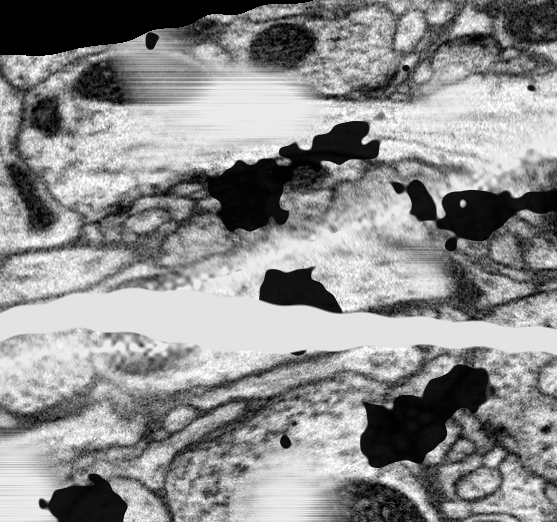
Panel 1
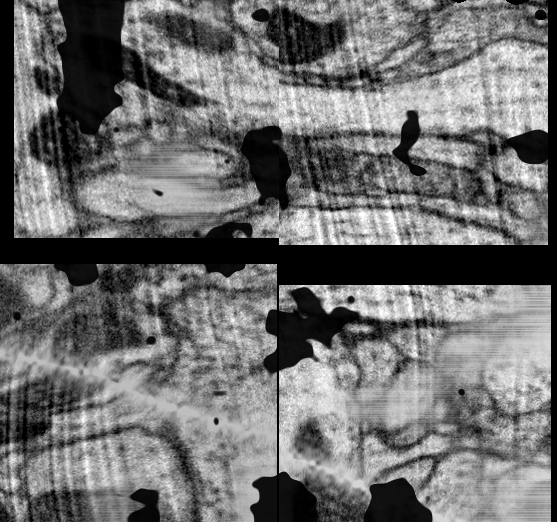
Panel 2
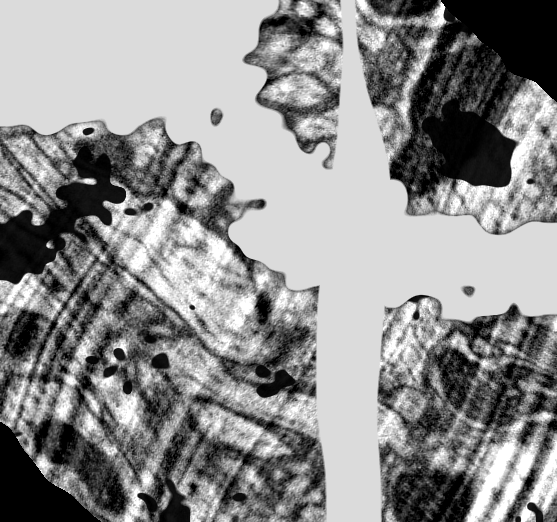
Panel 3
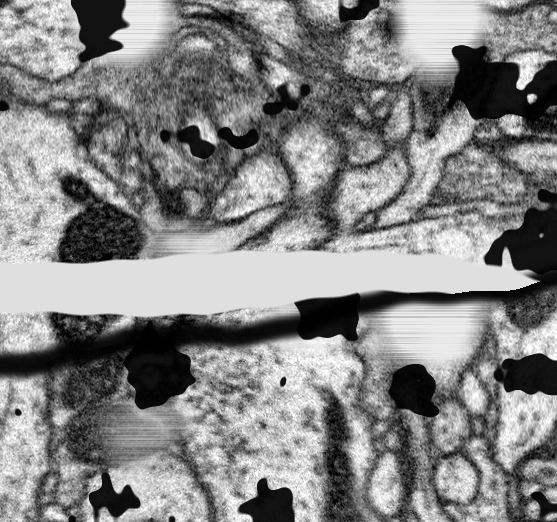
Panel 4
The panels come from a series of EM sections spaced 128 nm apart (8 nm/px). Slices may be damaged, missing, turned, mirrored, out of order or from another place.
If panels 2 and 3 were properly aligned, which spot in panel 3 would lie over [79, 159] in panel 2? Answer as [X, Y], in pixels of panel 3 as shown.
[427, 496]

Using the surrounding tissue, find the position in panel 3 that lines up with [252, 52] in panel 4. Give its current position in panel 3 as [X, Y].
[162, 498]

